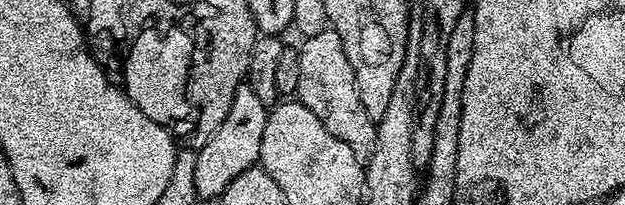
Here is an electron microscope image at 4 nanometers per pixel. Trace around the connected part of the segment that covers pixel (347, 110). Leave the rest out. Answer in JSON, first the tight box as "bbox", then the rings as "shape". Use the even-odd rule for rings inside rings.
{"bbox":[297,28,378,164],"shape":[[[327,28],[315,35],[307,37],[298,50],[300,60],[300,84],[297,101],[314,113],[316,120],[336,136],[336,140],[344,140],[352,152],[364,164],[370,161],[372,152],[376,152],[376,132],[378,124],[368,116],[364,103],[360,100],[360,92],[356,88],[356,72],[352,72],[352,64],[348,64],[348,56],[344,52],[344,40],[333,28]]]}

